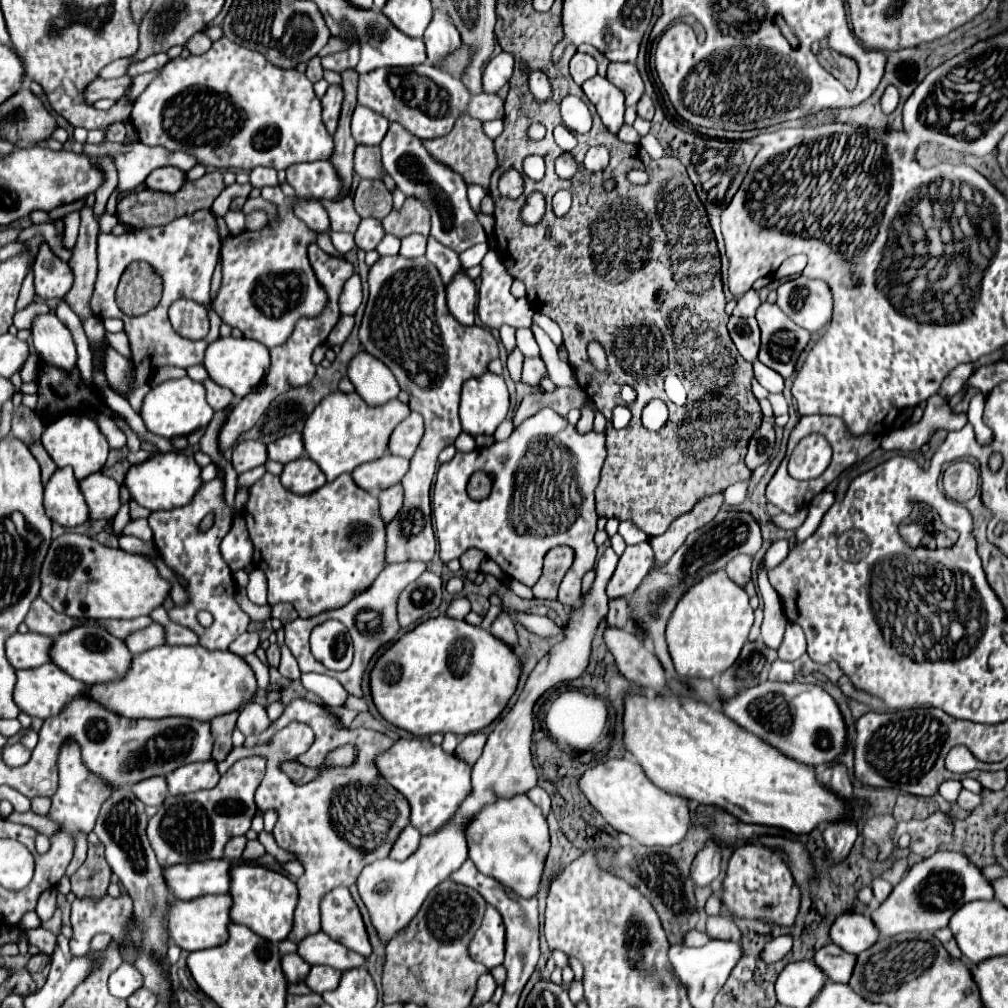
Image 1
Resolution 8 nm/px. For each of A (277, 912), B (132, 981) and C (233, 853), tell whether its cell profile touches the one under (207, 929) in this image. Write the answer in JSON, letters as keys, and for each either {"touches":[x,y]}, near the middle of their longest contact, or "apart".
{"A":{"touches":[231,907]},"B":"apart","C":"apart"}

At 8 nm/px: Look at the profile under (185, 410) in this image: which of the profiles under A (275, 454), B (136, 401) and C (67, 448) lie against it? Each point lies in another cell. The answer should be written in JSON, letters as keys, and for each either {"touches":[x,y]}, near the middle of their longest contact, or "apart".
{"A":"apart","B":{"touches":[143,401]},"C":"apart"}

